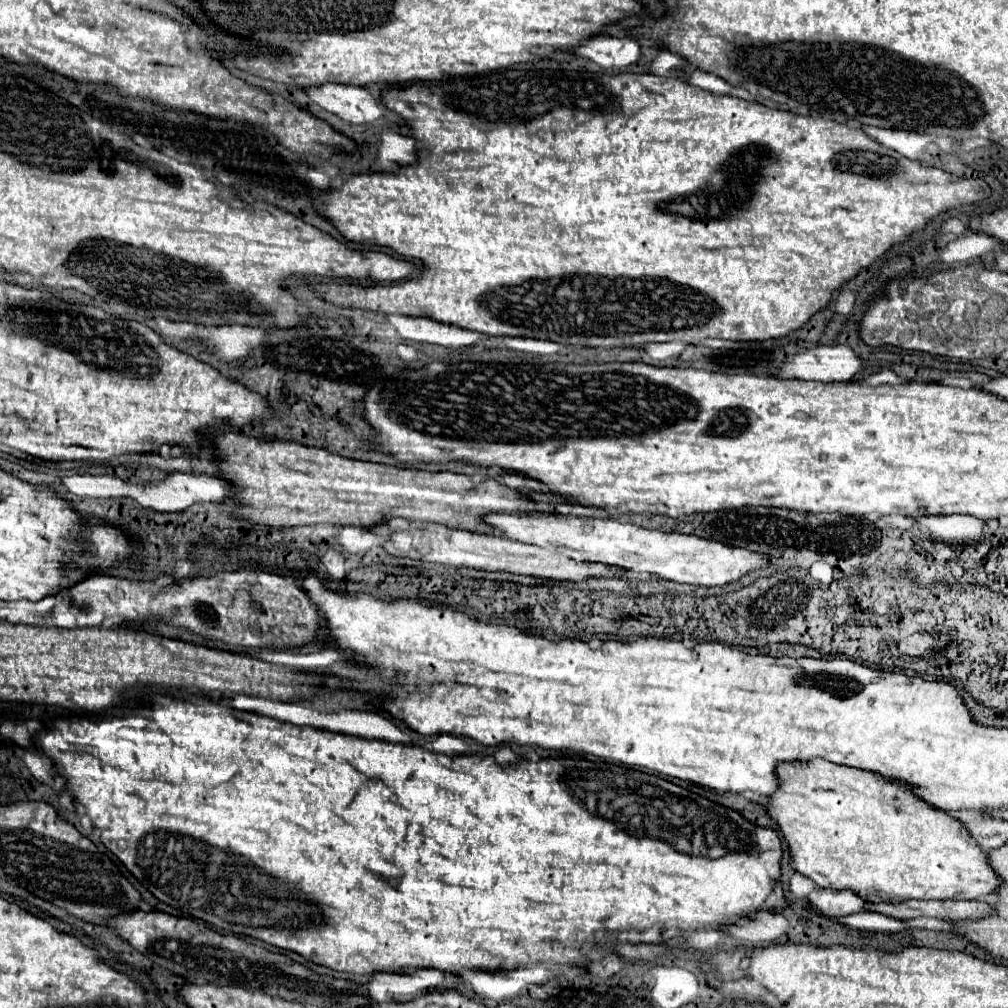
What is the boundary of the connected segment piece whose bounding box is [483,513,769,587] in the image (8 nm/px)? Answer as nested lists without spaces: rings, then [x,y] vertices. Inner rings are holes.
[[[487,513],[483,521],[493,529],[493,535],[529,543],[545,549],[555,549],[565,553],[575,561],[603,563],[609,567],[621,567],[635,573],[651,573],[663,579],[693,583],[693,585],[727,585],[741,579],[751,569],[767,567],[769,559],[761,553],[751,553],[741,547],[729,547],[719,541],[699,539],[695,535],[663,533],[643,529],[631,523],[619,523],[615,519],[593,519],[593,517],[559,517],[559,515],[507,515],[507,513]]]

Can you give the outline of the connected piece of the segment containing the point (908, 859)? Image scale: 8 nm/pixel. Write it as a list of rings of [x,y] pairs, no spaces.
[[[811,759],[807,763],[779,763],[779,767],[775,767],[775,775],[779,775],[779,791],[775,791],[775,795],[769,795],[761,803],[761,807],[777,823],[779,831],[783,833],[783,839],[789,847],[789,863],[791,863],[793,871],[811,879],[815,885],[833,889],[833,891],[853,889],[863,901],[905,901],[905,899],[941,899],[941,901],[945,901],[945,899],[967,899],[967,901],[977,899],[979,901],[979,899],[993,895],[993,891],[999,887],[999,879],[995,877],[993,869],[987,863],[987,853],[977,843],[973,843],[973,839],[967,835],[967,829],[963,827],[963,823],[949,817],[947,813],[931,807],[923,799],[915,797],[909,787],[905,787],[901,783],[889,783],[869,771],[835,765],[835,763],[829,763],[823,759]]]

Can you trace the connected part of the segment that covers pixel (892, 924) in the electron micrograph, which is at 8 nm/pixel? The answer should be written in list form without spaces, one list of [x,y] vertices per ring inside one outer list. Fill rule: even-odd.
[[[859,911],[859,913],[845,915],[845,917],[831,917],[831,921],[837,921],[837,923],[841,923],[841,925],[847,925],[847,927],[853,927],[853,929],[881,931],[881,933],[895,933],[895,931],[907,929],[901,921],[889,919],[889,917],[885,917],[885,915],[871,913],[871,911]]]

